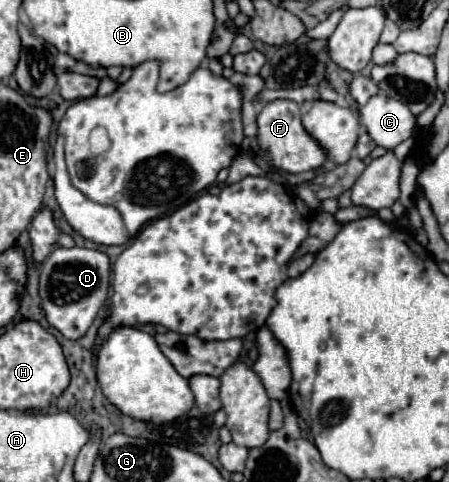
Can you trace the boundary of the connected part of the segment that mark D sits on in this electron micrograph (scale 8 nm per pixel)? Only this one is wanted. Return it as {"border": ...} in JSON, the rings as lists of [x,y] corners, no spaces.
{"border":[[[79,246],[55,248],[51,256],[43,262],[39,274],[39,298],[49,326],[59,330],[69,340],[81,338],[89,330],[99,308],[107,300],[109,274],[111,274],[109,258],[103,252]]]}

